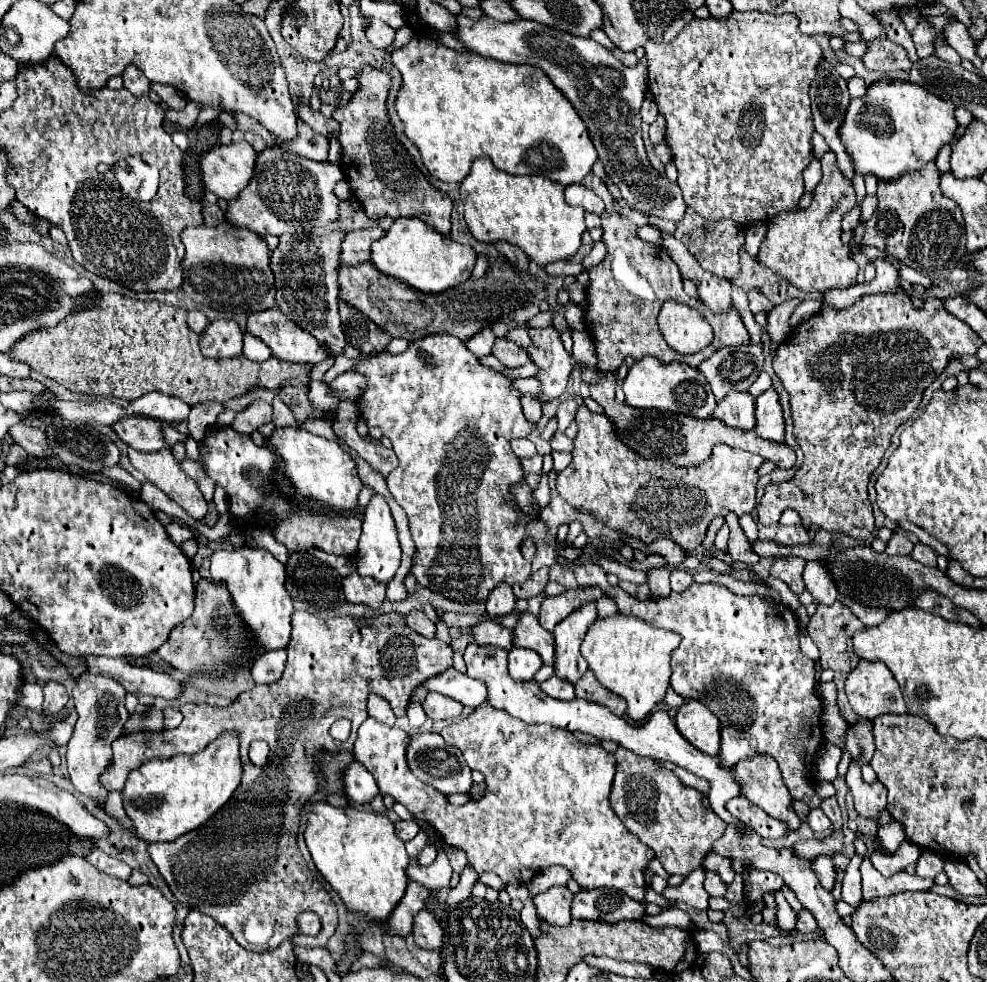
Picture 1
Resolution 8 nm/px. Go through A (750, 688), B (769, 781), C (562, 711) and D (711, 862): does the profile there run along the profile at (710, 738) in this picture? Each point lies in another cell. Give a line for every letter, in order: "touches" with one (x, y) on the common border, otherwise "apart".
A: touches (713, 715)
B: apart
C: touches (689, 741)
D: apart

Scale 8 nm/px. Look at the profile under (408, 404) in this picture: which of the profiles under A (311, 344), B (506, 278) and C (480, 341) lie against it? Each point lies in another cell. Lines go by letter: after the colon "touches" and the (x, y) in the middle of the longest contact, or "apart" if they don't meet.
A: apart
B: touches (439, 333)
C: touches (469, 350)

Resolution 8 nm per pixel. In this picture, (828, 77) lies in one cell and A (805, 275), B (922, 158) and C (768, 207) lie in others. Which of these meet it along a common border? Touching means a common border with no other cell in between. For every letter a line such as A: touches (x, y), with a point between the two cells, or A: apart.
A: touches (839, 168)
B: touches (842, 139)
C: touches (810, 103)

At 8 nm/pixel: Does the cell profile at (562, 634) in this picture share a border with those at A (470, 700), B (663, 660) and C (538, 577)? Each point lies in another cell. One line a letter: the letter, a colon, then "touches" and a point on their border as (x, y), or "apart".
A: apart
B: touches (581, 644)
C: apart

